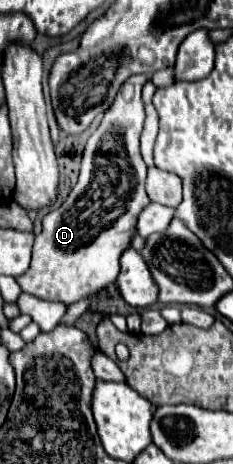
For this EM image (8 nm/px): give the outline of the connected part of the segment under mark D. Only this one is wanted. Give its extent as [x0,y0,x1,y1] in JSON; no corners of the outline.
[17,73,151,305]

